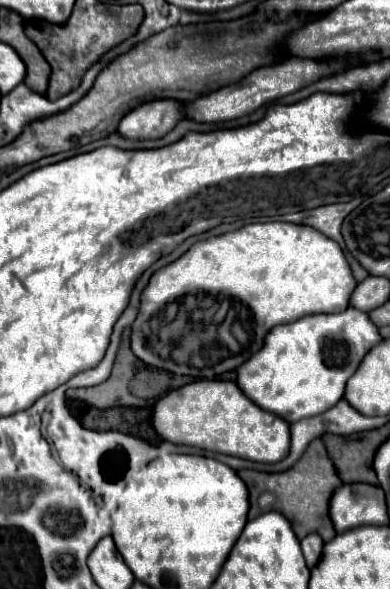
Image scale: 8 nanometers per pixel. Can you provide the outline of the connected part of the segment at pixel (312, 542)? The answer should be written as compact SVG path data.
M308 534L308 536L300 542L300 546L302 546L302 554L304 554L304 558L306 558L308 568L312 568L312 566L320 560L320 556L322 556L322 546L324 546L322 538L320 538L318 534Z

